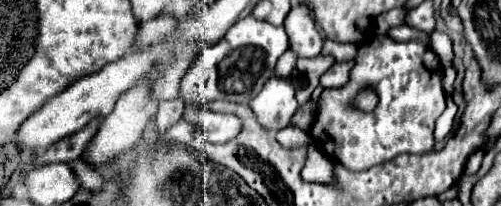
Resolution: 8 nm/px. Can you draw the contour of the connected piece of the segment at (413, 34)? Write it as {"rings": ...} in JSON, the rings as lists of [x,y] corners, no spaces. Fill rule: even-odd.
{"rings":[[[406,24],[393,27],[388,30],[388,36],[390,36],[392,40],[407,42],[414,38],[420,38],[420,40],[424,40],[424,42],[426,42],[426,44],[431,48],[430,35],[431,34],[424,34],[424,32],[420,32],[420,30],[416,30],[415,28],[410,28],[409,26],[406,26]]]}

